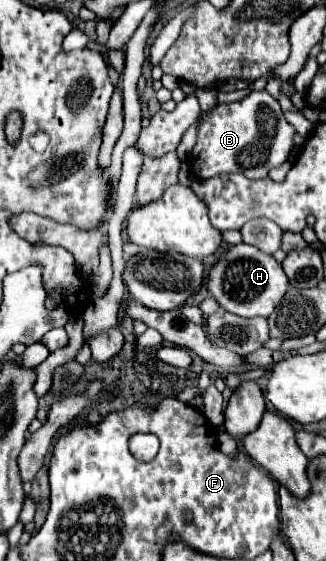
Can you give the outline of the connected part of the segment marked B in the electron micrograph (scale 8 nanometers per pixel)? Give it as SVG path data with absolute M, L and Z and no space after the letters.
M251 92L243 100L217 104L203 114L189 164L197 178L241 172L249 180L261 180L269 176L269 170L289 160L295 148L295 136L297 130L285 120L277 100L269 92Z

